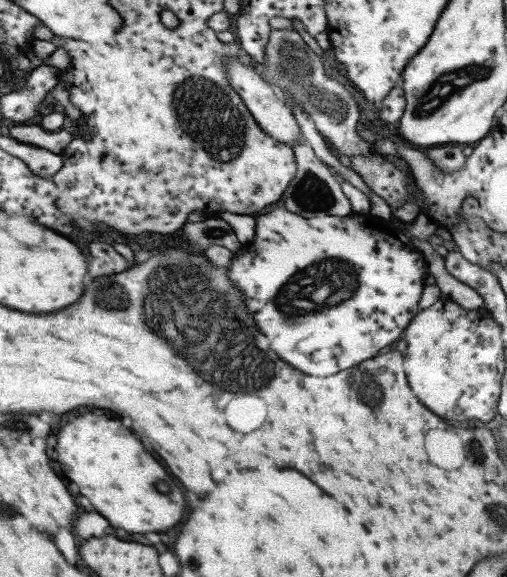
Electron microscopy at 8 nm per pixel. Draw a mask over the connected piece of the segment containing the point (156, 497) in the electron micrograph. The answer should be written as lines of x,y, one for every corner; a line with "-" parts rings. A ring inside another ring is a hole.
95,414
77,416
59,428
55,452
65,478
77,484
91,506
115,528
125,528
133,534
165,532
177,526
187,514
187,502
177,480
119,420

